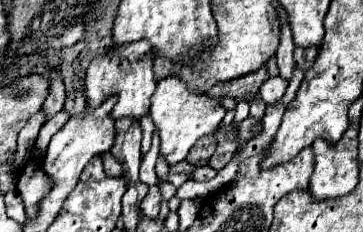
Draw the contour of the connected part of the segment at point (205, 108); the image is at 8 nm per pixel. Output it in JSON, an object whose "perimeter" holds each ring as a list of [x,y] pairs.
{"perimeter":[[[172,75],[172,77],[164,77],[162,81],[158,81],[158,87],[152,95],[150,115],[154,119],[156,129],[160,131],[160,139],[162,139],[160,153],[172,165],[172,163],[184,161],[190,147],[202,135],[216,131],[216,127],[220,125],[220,121],[226,115],[226,109],[222,107],[222,103],[218,99],[212,99],[206,93],[198,93],[198,91],[188,89],[188,85],[180,81],[180,77]]]}

